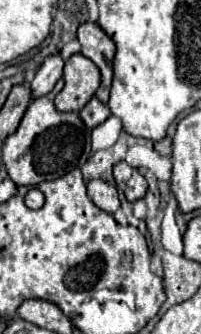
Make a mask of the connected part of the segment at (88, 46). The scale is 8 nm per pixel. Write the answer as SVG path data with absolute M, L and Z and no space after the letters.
M82 23L78 27L78 41L82 45L82 55L94 61L102 73L102 81L96 91L96 97L102 103L106 103L112 83L112 61L116 53L114 41L96 23Z

